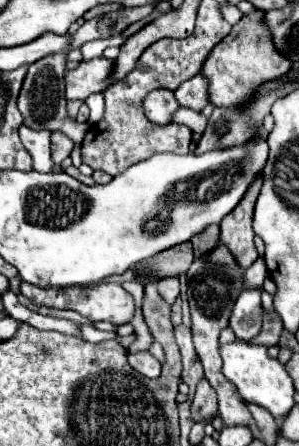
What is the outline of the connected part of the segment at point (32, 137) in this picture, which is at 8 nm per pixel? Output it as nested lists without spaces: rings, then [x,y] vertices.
[[[21,127],[19,129],[21,141],[25,145],[25,149],[31,153],[33,157],[33,169],[39,173],[61,173],[63,167],[53,165],[51,161],[51,151],[49,151],[49,135],[47,131],[33,131],[29,127]]]

